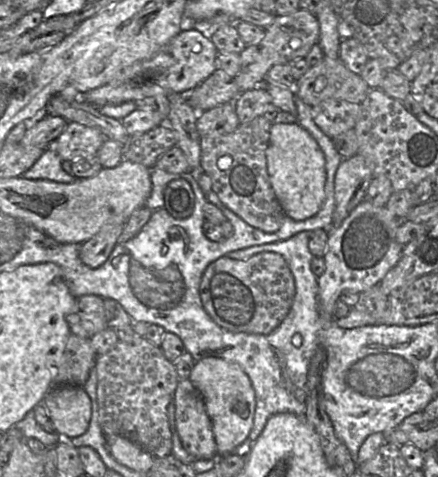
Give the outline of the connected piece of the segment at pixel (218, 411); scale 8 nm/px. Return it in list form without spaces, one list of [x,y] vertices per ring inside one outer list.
[[[216,356],[196,361],[188,378],[200,391],[212,421],[217,453],[232,454],[247,440],[255,414],[255,391],[245,371],[234,362]]]

